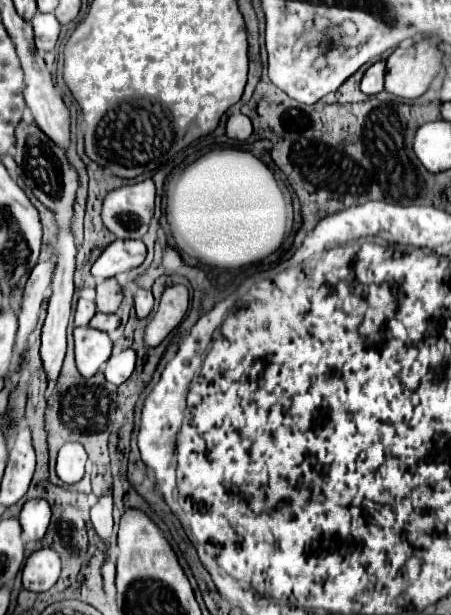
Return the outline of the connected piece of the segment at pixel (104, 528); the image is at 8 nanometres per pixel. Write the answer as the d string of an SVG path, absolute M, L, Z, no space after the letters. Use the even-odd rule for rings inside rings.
M108 487L92 505L90 509L90 517L92 517L92 525L96 529L96 533L104 539L110 541L112 539L112 489Z

